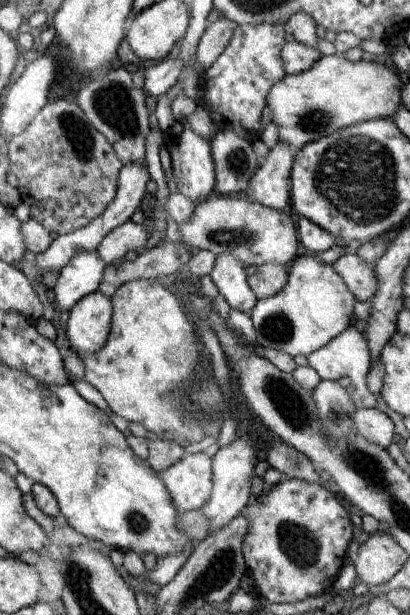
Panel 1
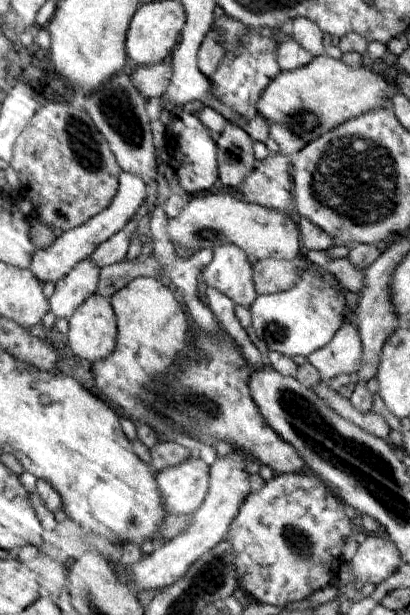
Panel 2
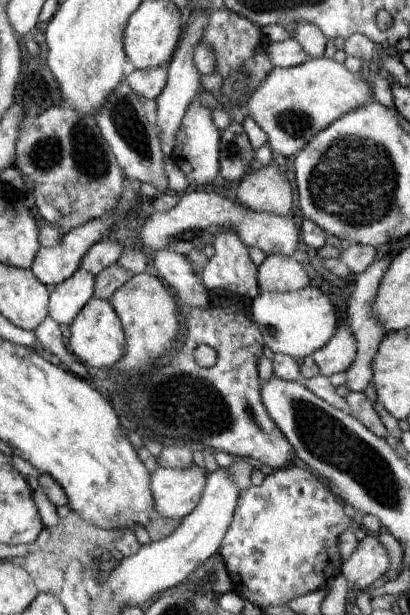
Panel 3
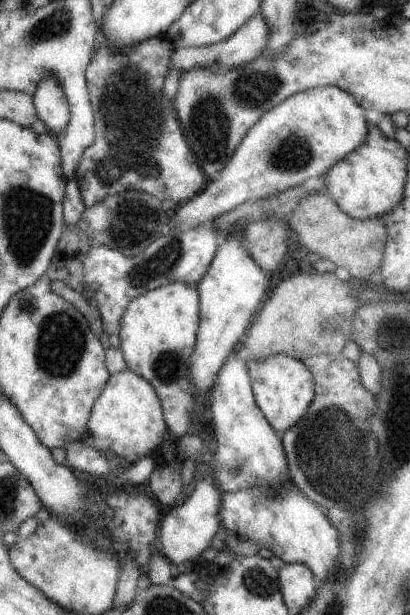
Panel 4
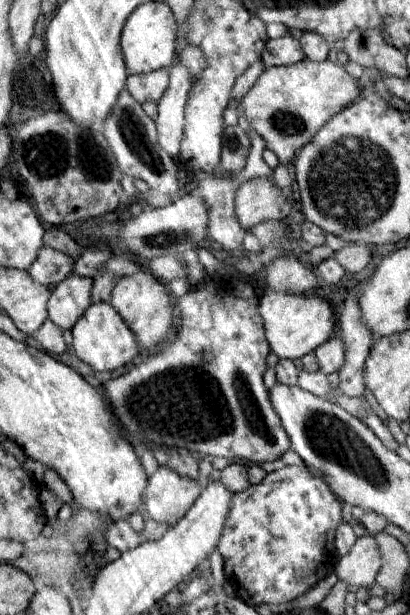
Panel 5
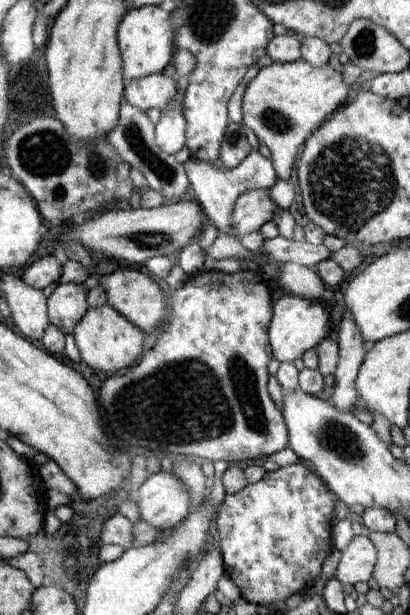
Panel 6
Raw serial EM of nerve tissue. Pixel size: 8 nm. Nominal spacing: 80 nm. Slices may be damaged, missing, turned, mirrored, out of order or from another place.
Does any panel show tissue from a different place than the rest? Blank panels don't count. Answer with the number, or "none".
4

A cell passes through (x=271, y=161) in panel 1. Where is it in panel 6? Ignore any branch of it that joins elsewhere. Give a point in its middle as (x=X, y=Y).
(x=255, y=208)

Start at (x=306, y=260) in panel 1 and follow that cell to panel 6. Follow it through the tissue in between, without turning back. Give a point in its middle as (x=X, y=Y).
(x=299, y=324)

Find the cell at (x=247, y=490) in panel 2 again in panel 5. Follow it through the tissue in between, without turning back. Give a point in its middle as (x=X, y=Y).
(x=137, y=581)

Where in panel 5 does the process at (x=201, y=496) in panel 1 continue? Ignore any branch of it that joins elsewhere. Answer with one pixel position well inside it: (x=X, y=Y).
(x=169, y=496)

